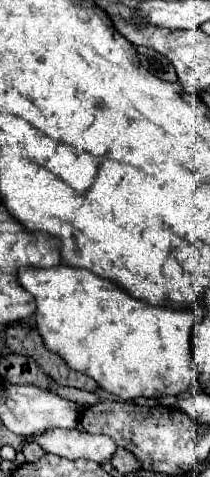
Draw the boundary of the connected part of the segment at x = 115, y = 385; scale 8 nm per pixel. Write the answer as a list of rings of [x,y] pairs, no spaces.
[[[56,265],[50,269],[20,267],[18,283],[36,299],[36,329],[44,345],[64,357],[66,365],[80,371],[94,381],[98,387],[128,401],[134,397],[164,397],[178,395],[190,387],[194,381],[194,371],[190,369],[190,335],[194,325],[194,315],[190,311],[174,311],[164,307],[152,307],[140,299],[130,297],[118,285],[108,279],[94,275],[92,271]]]

